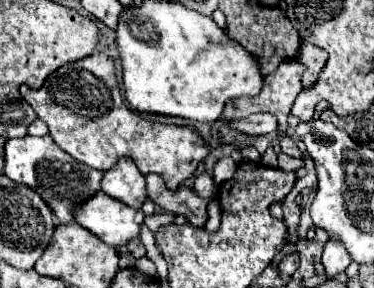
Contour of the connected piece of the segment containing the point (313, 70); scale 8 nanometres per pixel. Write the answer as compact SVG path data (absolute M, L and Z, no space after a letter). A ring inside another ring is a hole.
M302 44L302 56L298 58L298 62L302 62L306 66L306 72L304 72L304 88L312 88L324 68L328 60L328 52L324 48L318 48L314 44Z

